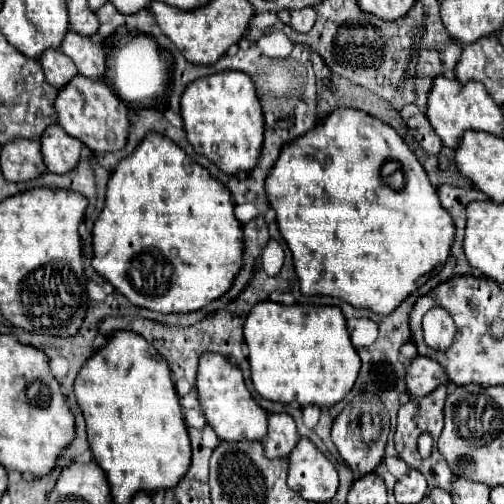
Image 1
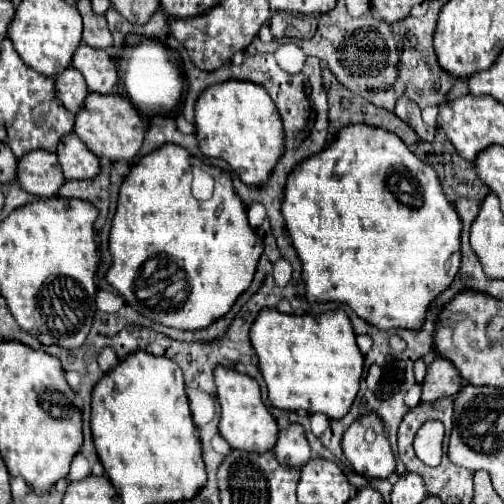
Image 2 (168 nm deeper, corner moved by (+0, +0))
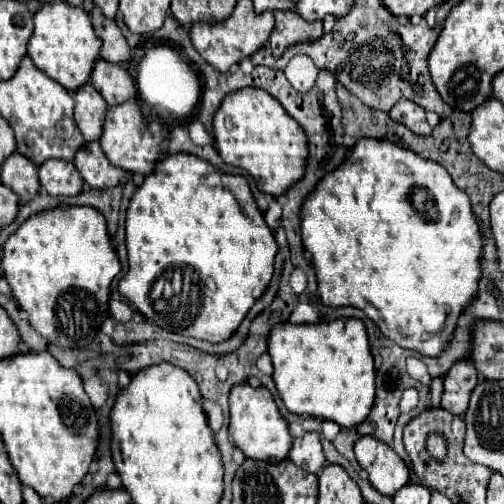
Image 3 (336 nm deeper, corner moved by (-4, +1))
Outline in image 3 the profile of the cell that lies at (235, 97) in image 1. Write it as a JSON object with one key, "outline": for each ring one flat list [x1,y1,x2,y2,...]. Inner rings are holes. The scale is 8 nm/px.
{"outline":[[255,88,237,90,235,94,229,94,213,118,213,130,215,130,215,148,219,150,223,162,247,170,255,178,257,188,261,192,281,196,303,178,307,162,305,130,283,110,283,106,279,106,279,102,275,102,275,98,271,98,271,94]]}

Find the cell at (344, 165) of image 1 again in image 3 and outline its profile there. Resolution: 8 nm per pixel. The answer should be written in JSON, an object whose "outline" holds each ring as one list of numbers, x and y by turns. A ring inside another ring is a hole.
{"outline":[[363,138,363,142,359,142,359,146,355,146,355,150,349,152,347,162,343,162,343,166,339,166,339,170,327,174,315,192,311,192,311,196,305,200,303,204,303,214,301,214,301,232,303,232,303,246,305,250,311,254,311,262,313,268,317,272,317,284,319,284,319,296,323,300,325,306,353,306,363,310,379,328,381,332,391,338,395,344,399,344,401,348,407,350,415,350,419,354,425,356,439,356,439,352,443,350,445,342,437,342,435,334,439,334,445,324,447,324,447,316,453,314,455,320,463,314,463,310,475,300,477,292,479,292,479,280,481,280,481,248,483,248,483,236,481,236,481,228,475,220,475,214,471,210,471,200,469,196,459,190,451,176,447,174,447,170,431,160,425,160,421,156,417,156,411,150,403,150,401,146,395,146,393,142,379,142,375,138],[421,336,433,336,425,342,421,342]]}

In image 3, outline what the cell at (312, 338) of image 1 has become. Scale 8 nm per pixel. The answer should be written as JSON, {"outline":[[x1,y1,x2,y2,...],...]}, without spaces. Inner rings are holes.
{"outline":[[361,320,279,324,269,338,269,356,275,368,273,380,289,412,333,420,341,428,353,428,369,416,375,404,375,366]]}

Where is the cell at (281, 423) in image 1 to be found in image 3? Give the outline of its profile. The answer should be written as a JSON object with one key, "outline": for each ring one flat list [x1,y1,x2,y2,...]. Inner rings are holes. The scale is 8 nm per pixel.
{"outline":[[307,432,303,438,295,438,293,448,289,452,289,460,295,462,295,466,299,466,301,470,317,474,327,464,319,442,319,434]]}

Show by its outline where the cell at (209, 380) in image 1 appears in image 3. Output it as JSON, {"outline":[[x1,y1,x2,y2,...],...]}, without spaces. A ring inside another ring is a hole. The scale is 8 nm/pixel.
{"outline":[[249,384,235,386,235,390,231,390,229,396,229,410,231,410,229,436,247,458,263,460,263,462,281,462,287,458,293,446,293,436,289,434,289,426,283,420,267,388,251,388]]}

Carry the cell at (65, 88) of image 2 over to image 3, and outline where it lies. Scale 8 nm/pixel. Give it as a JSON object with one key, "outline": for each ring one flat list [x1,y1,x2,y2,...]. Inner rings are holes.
{"outline":[[87,82,83,88,79,88,75,94,75,122,87,142,99,140,105,114,109,110,107,102,101,98,101,94]]}

